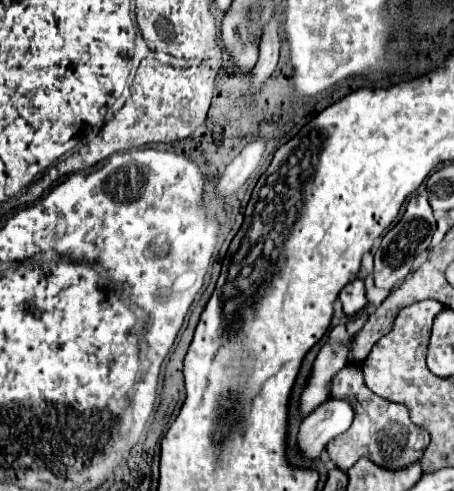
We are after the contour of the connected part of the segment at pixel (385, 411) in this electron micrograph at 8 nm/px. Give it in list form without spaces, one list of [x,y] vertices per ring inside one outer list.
[[[348,364],[332,378],[330,398],[350,400],[352,408],[356,412],[352,426],[342,436],[338,436],[326,444],[328,458],[340,470],[348,470],[360,458],[368,458],[374,464],[388,468],[388,470],[402,470],[422,458],[424,448],[428,446],[428,440],[430,440],[428,434],[424,430],[420,430],[416,424],[412,424],[406,406],[388,402],[384,398],[378,398],[374,392],[370,392],[362,380],[362,370],[356,364]]]

